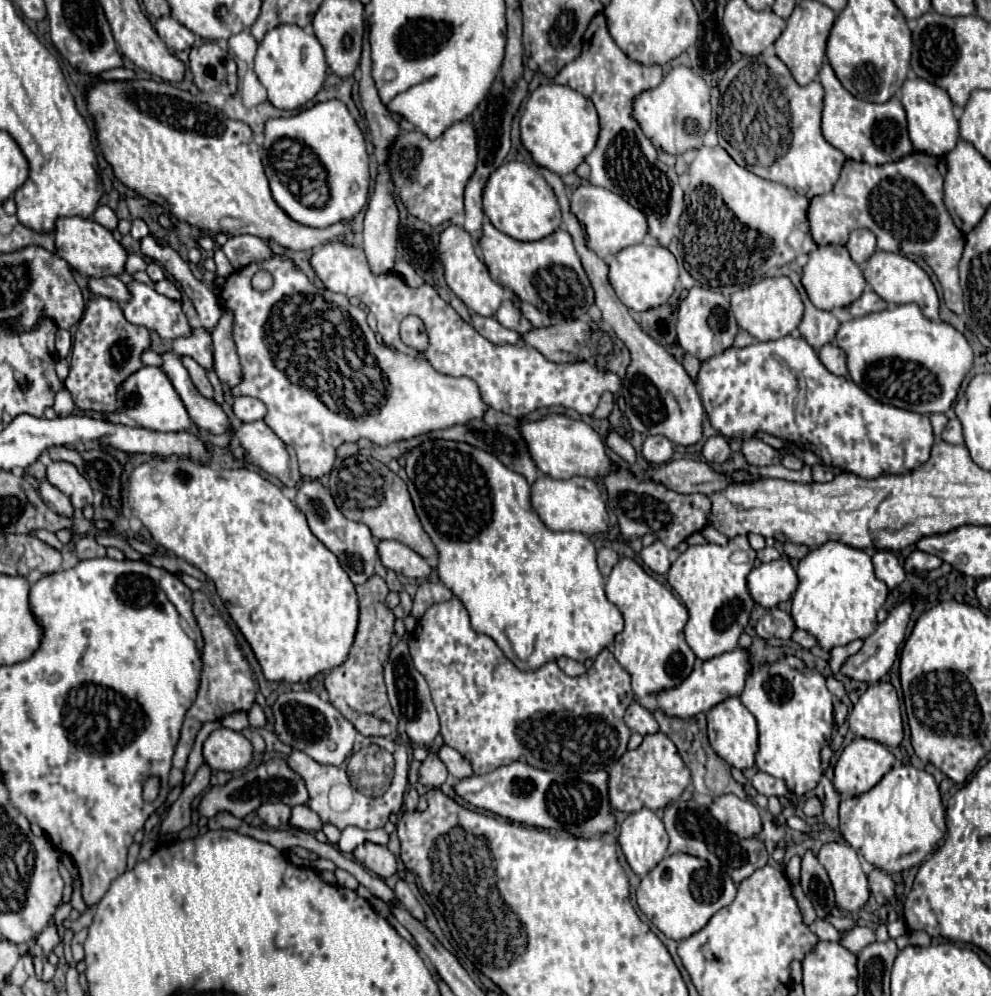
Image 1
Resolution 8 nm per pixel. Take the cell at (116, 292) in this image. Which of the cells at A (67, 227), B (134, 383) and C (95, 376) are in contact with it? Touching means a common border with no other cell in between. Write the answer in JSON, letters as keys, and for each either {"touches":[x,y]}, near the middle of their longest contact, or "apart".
{"A":{"touches":[102,276]},"B":"apart","C":{"touches":[108,298]}}

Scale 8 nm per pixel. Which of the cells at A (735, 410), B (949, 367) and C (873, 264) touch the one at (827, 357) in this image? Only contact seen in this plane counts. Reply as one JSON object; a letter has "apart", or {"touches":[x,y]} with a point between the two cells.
{"A":{"touches":[829,370]},"B":{"touches":[845,356]},"C":"apart"}

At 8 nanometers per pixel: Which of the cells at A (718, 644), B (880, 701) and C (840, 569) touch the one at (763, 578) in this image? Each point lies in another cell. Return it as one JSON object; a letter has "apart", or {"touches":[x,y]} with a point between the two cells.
{"A":{"touches":[747,584]},"B":"apart","C":{"touches":[797,586]}}

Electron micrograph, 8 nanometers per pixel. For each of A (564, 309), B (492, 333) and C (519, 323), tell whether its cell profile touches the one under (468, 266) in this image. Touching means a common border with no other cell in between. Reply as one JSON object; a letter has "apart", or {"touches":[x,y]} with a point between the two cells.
{"A":{"touches":[489,272]},"B":{"touches":[482,314]},"C":{"touches":[500,304]}}

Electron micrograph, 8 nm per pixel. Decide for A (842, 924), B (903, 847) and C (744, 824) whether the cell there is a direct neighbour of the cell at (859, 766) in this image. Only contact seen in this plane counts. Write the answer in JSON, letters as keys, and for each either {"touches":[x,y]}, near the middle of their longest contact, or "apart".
{"A":"apart","B":{"touches":[873,785]},"C":"apart"}

